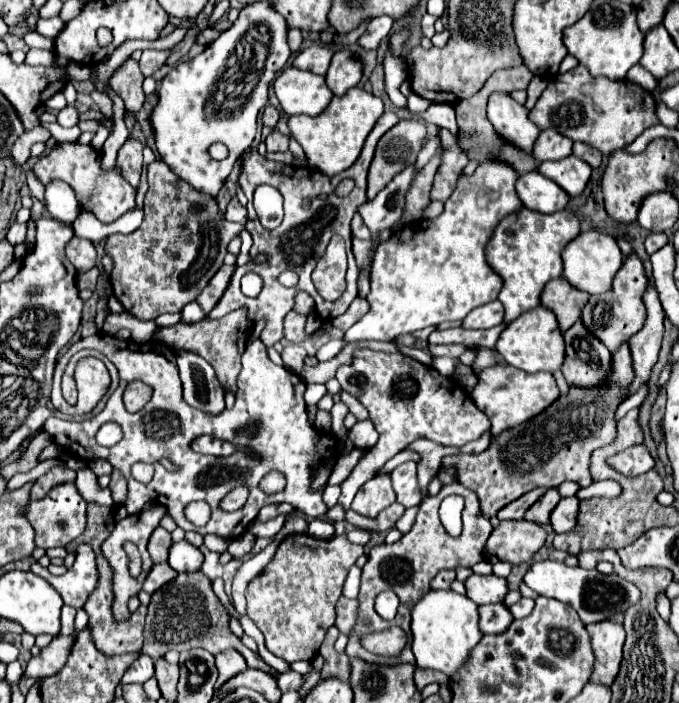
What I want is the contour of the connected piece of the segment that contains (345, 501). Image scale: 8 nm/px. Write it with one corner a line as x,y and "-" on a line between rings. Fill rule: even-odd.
356,348
354,356
352,356
352,364
344,364
336,370
336,380
340,382
344,392
356,396
366,406
366,410
370,412
370,420
374,422
376,432
380,434
380,440
376,442
376,446
366,452
366,456
358,462
358,466
348,476
348,480
342,484
342,496
338,502
346,510
350,508
358,488
366,480
370,480
376,474
376,470
386,464
386,460
390,460
394,454
404,450
414,440
428,438
428,440
440,442
444,446
462,448
464,444
482,438
482,434
490,430
488,416
484,416
484,412
480,412
476,408
476,404
464,394
462,386
454,378
446,378
440,372
436,372
434,368
428,368
416,360
408,360
402,354
388,354
388,352
378,352
378,350
370,350
370,348

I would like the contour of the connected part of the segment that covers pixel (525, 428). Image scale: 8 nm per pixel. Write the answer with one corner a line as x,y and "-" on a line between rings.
622,344
612,354
612,366
614,376
610,384
600,388
570,388
564,398
556,400
536,418
502,432
482,454
456,454
442,460
444,466
456,468
456,478
462,486
478,494
484,516
496,516
500,508
538,486
554,488
566,480
574,480
584,488
594,482
590,474
590,456
596,448
616,438
614,412
620,400
626,398
628,384
632,382
628,344

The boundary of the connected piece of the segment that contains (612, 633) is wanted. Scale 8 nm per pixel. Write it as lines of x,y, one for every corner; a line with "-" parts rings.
610,620
590,624
586,628
590,632
592,650
594,650
594,656
596,656
590,682
612,686
612,682
618,676
618,670
620,670
622,646
624,646
626,632
620,624
614,624

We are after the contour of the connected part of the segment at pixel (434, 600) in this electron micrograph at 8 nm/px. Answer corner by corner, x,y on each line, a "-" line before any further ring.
452,590
428,592
412,608
412,652
416,656
416,666
454,676
456,670
468,660
472,648
482,640
478,620
478,604
468,596
460,596

